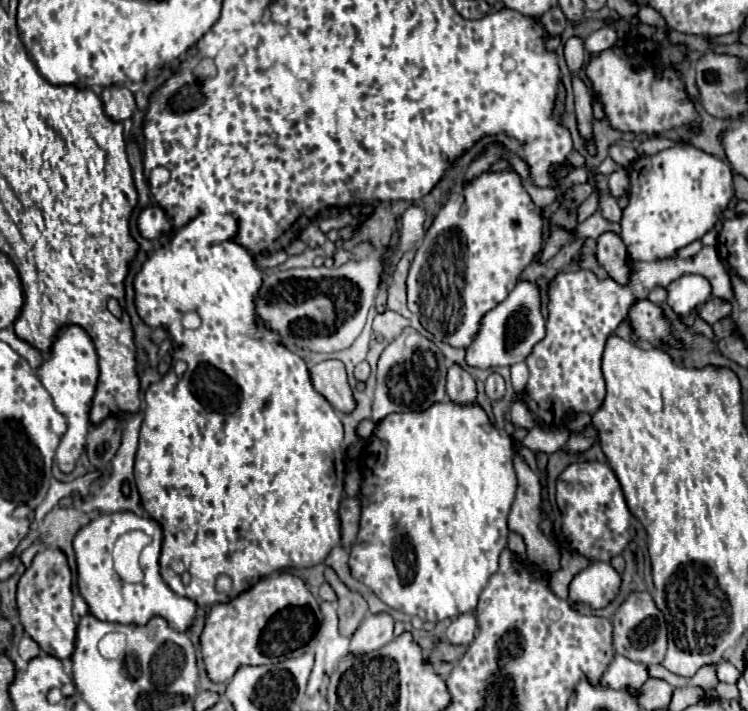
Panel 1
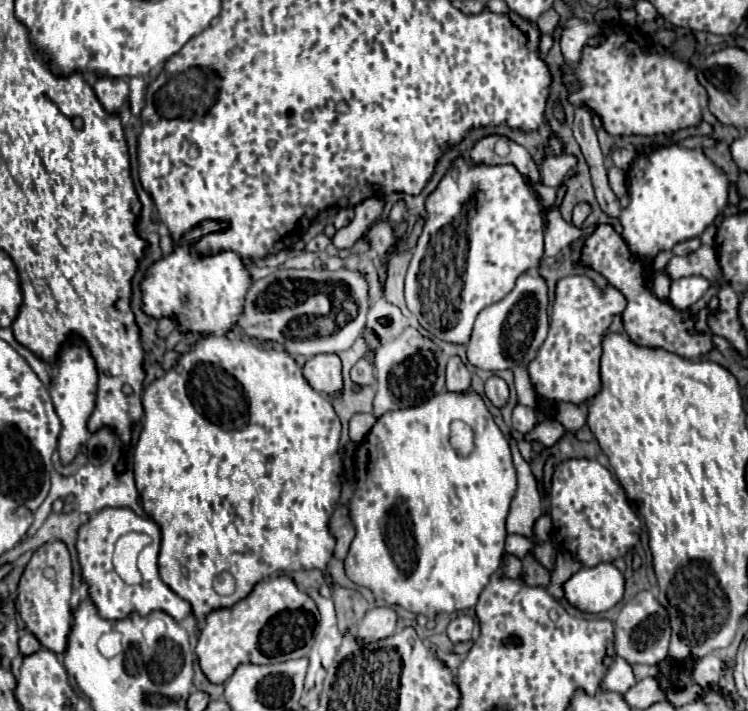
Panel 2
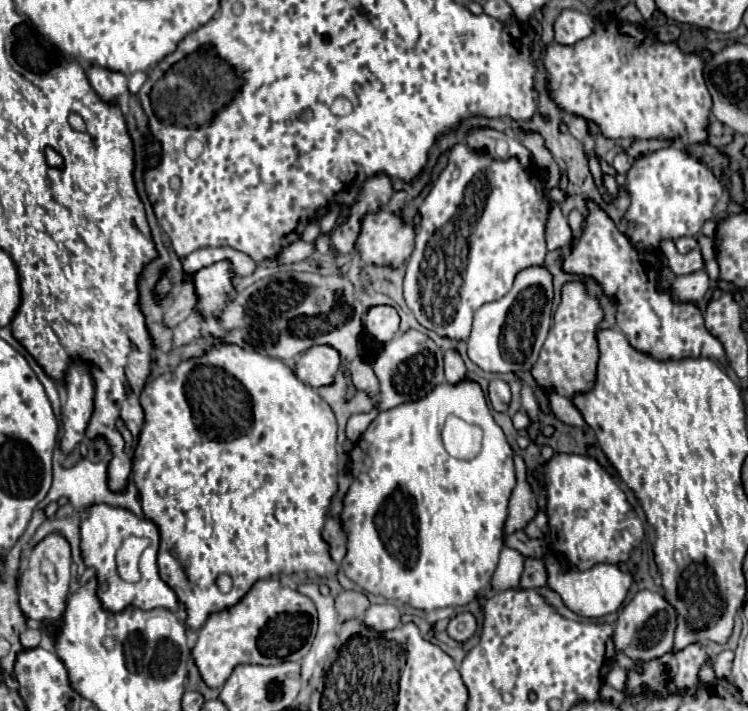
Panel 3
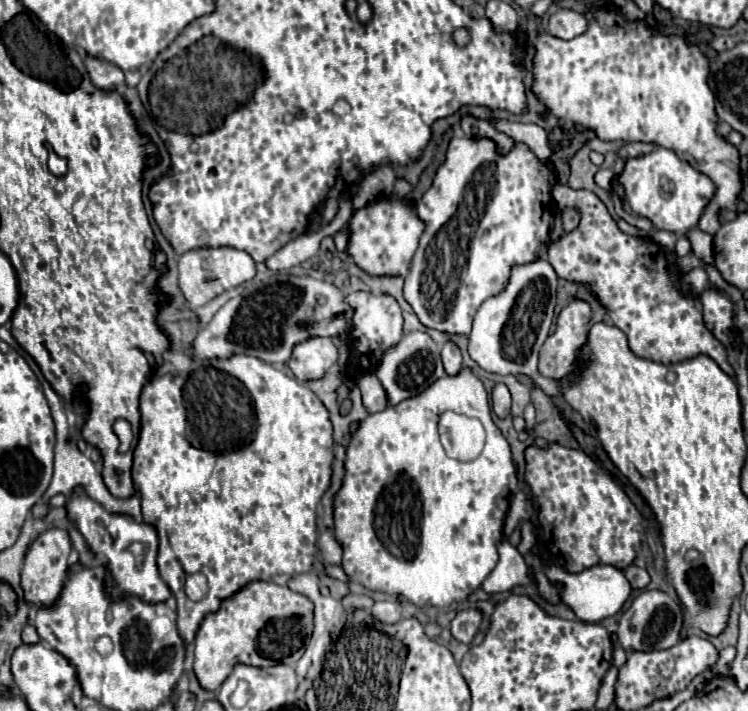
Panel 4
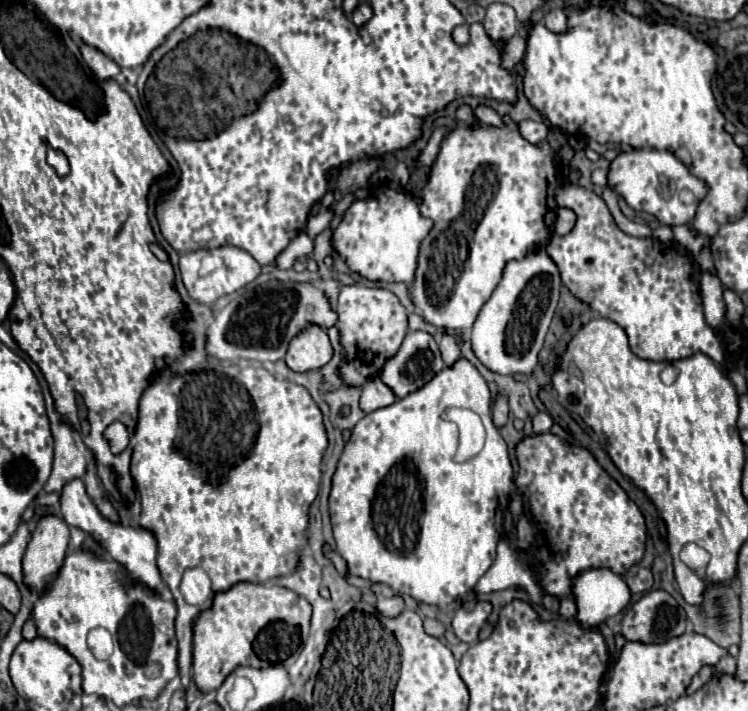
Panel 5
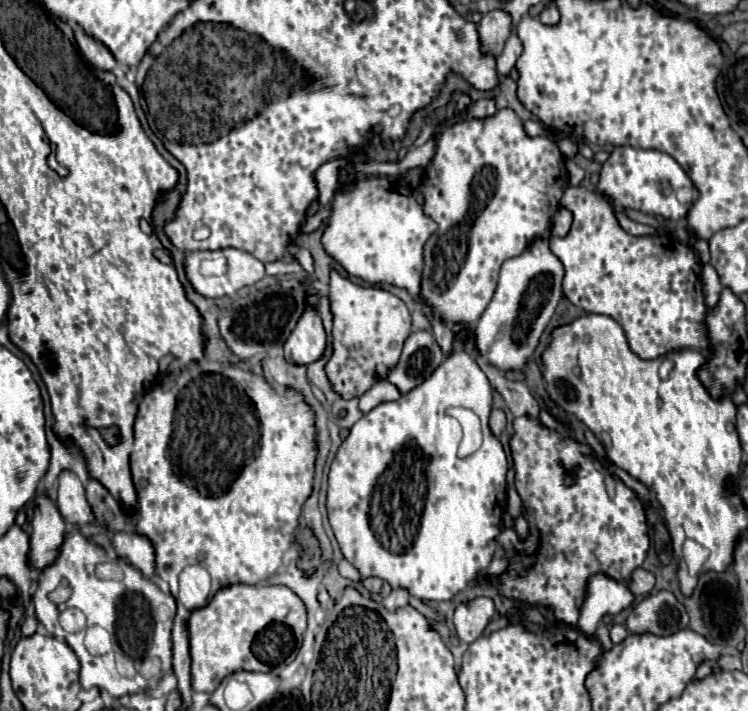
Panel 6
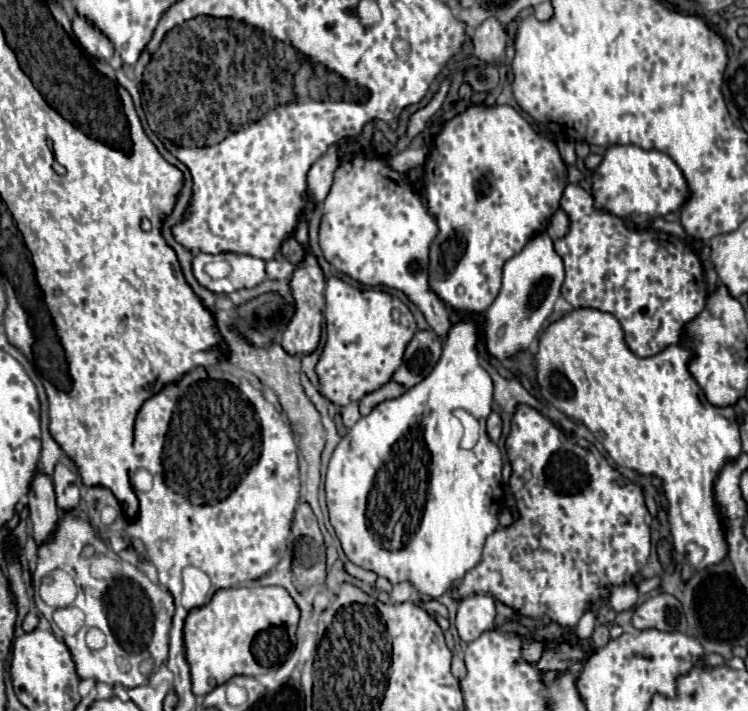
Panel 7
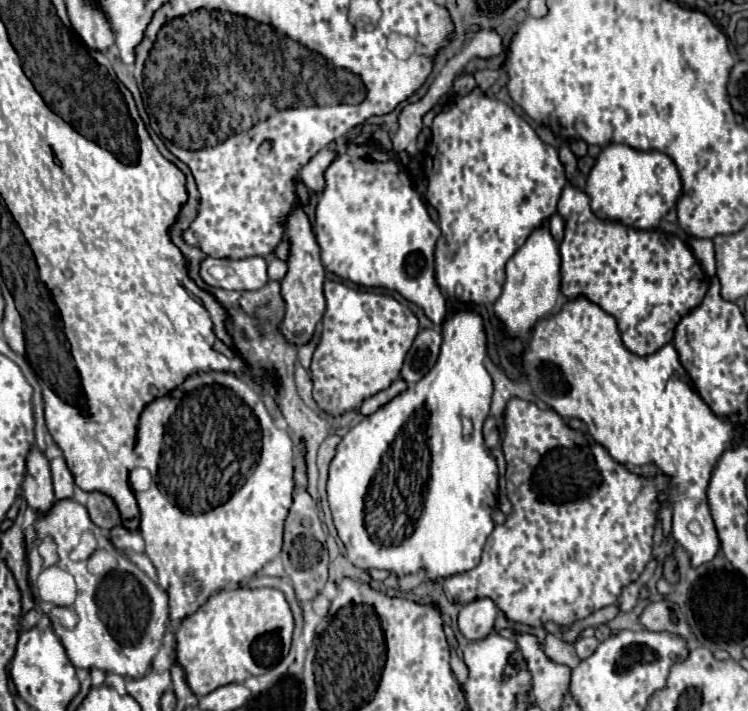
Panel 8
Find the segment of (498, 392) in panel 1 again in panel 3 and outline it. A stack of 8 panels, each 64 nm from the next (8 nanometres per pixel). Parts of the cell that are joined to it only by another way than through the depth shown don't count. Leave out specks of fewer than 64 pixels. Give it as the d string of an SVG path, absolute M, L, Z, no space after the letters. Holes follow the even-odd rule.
M500 378L490 380L490 384L488 384L488 398L490 398L494 410L506 412L508 404L510 404L510 388L508 388L508 384L504 380L500 380Z

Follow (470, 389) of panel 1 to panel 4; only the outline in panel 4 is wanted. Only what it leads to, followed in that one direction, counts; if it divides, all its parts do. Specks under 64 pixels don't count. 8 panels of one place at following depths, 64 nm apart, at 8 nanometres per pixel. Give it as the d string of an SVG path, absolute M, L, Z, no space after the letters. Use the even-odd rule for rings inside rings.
M446 342L442 348L442 362L448 376L456 376L462 370L462 354L454 342Z

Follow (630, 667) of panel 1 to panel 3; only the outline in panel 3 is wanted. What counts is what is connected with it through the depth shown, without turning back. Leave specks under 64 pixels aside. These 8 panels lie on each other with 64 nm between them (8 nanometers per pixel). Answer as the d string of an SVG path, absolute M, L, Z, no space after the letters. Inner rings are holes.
M618 662L610 668L608 676L606 676L606 684L612 686L614 690L624 690L628 684L628 670L622 668Z

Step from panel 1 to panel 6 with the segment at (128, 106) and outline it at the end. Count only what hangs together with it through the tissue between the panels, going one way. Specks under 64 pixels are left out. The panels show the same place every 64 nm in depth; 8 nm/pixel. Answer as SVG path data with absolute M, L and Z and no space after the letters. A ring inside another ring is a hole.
M74 28L74 36L76 36L80 52L92 66L96 66L98 70L104 70L104 72L112 72L116 68L114 56L102 44L96 44L96 40L88 40L88 36L84 36L84 32L80 32L80 28Z

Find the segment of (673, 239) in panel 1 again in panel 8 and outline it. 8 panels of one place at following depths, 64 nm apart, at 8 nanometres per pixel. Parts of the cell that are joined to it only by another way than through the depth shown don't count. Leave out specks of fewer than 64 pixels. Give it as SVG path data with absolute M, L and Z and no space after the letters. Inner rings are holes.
M608 144L596 158L590 170L586 192L590 196L592 210L602 220L620 220L624 226L648 230L676 206L682 196L682 180L676 164L662 152L642 152L628 144Z

